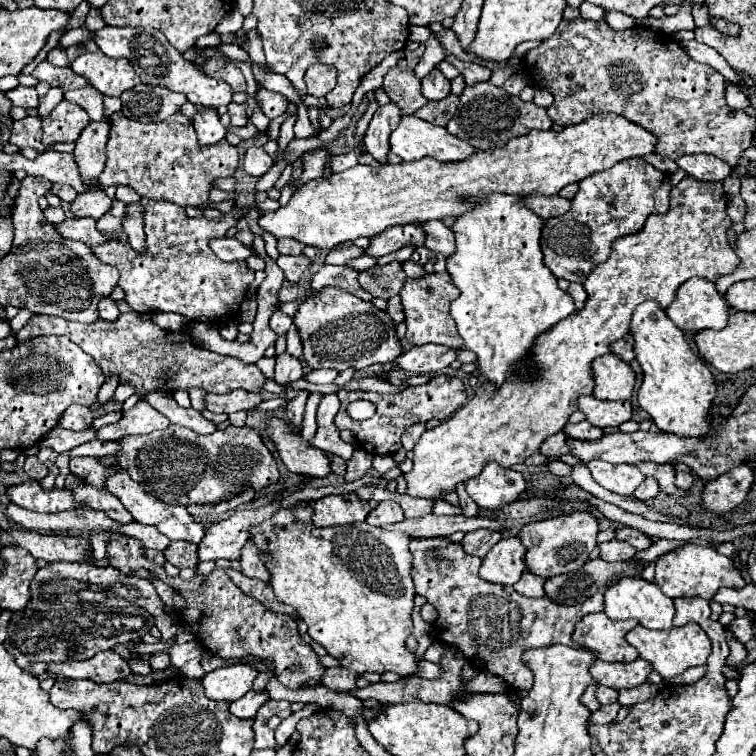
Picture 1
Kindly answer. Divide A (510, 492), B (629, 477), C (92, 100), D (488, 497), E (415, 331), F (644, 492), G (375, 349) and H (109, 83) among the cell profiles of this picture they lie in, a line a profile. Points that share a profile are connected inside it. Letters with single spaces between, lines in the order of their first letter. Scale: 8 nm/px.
A D
B
C
E
F
G
H

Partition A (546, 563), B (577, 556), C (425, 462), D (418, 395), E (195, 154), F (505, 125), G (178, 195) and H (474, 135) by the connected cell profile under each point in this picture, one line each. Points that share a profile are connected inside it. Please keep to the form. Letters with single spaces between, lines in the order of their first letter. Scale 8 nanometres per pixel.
A B
C
D
E G
F H

